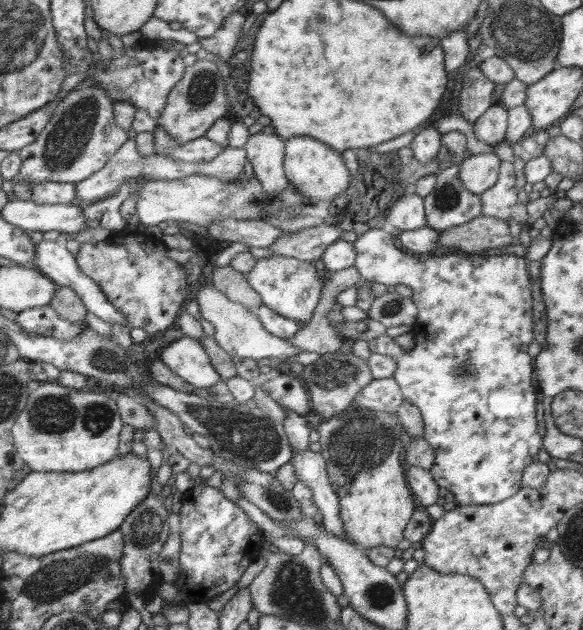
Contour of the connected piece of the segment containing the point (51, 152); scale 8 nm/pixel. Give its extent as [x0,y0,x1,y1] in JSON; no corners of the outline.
[16,79,129,184]

